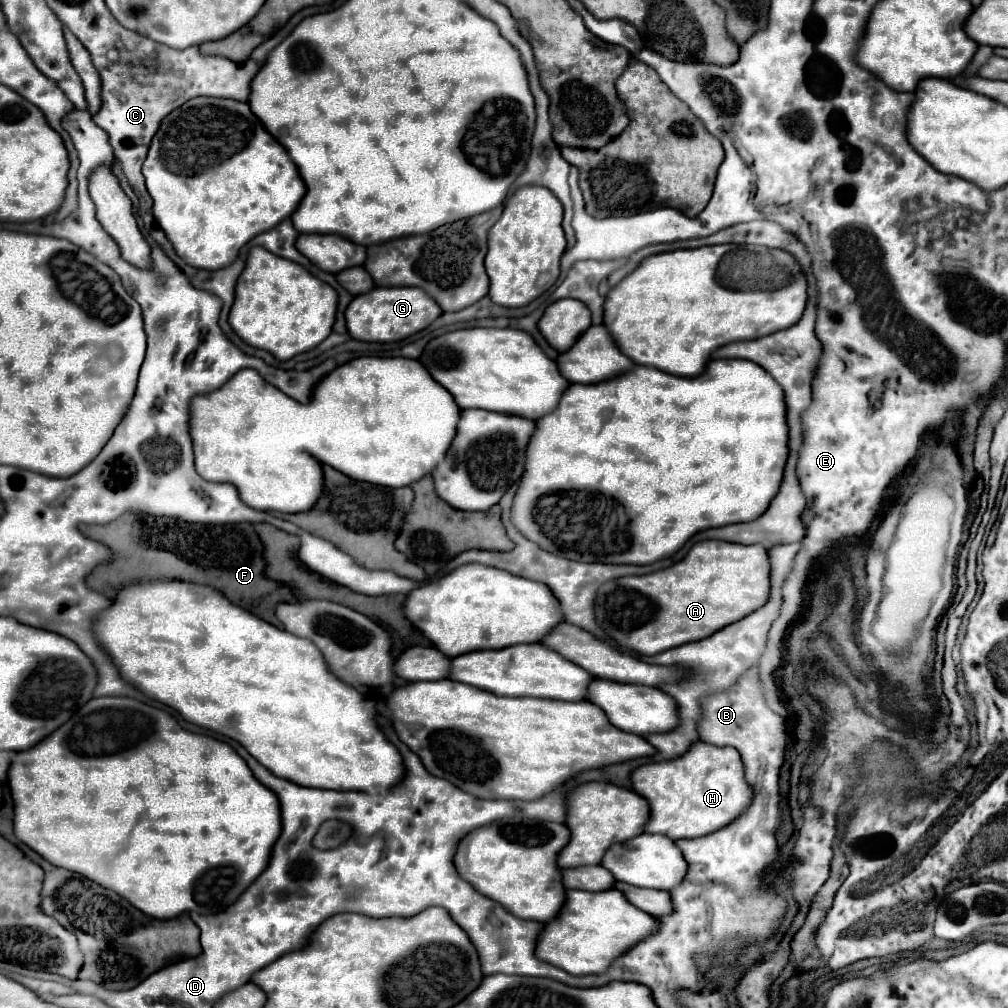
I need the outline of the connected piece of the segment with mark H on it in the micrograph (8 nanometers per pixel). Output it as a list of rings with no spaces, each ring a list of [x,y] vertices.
[[[697,741],[697,745],[679,759],[641,765],[631,773],[631,783],[651,807],[645,833],[661,833],[673,841],[703,837],[731,825],[753,797],[737,749],[715,747],[703,741]]]

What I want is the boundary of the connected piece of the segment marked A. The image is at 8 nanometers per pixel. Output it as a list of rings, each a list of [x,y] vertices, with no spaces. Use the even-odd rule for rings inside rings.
[[[701,541],[691,547],[685,559],[669,569],[641,577],[621,577],[601,585],[595,601],[597,623],[623,647],[641,655],[657,655],[667,649],[701,641],[725,625],[753,613],[769,599],[769,553],[763,545],[737,545],[725,541]]]

